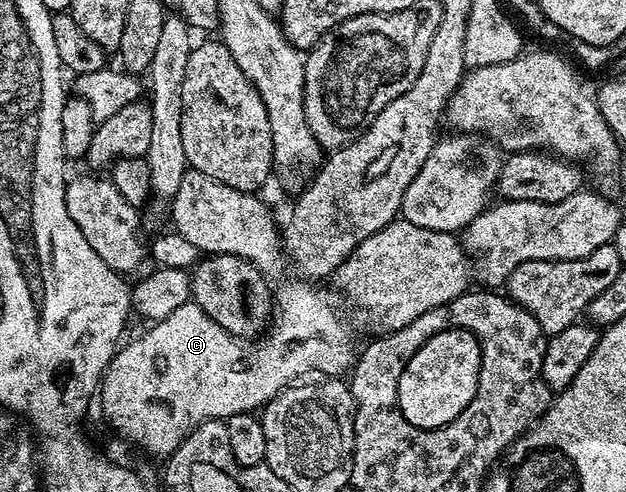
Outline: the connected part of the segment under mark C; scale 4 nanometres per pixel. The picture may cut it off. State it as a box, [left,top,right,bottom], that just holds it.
[99,278,355,458]

